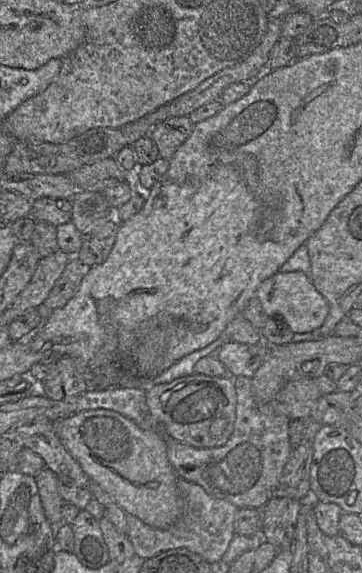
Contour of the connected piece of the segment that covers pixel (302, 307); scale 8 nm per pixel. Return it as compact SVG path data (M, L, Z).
M278 271L260 284L256 297L268 317L282 317L294 333L309 333L319 329L329 313L327 299L302 271Z

